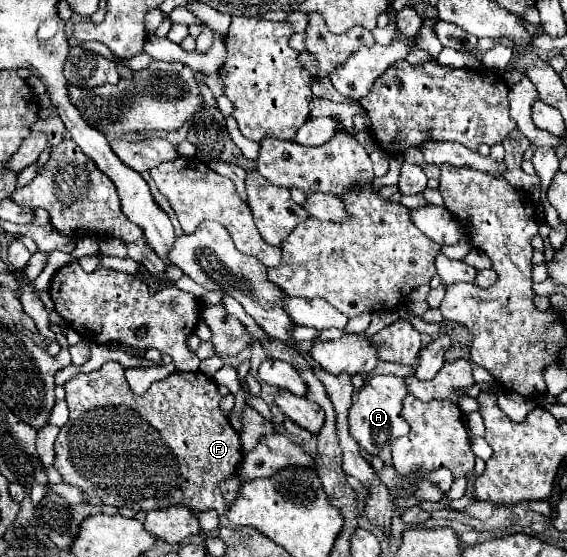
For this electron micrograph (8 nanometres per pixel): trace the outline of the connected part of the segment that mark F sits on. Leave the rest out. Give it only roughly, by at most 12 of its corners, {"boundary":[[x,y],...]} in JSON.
{"boundary":[[211,377],[65,383],[53,467],[85,503],[229,511]]}

